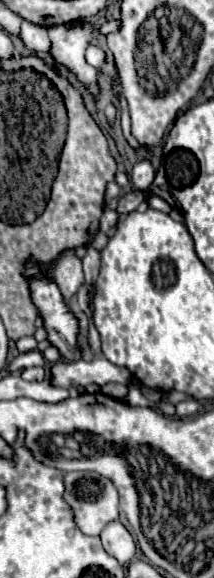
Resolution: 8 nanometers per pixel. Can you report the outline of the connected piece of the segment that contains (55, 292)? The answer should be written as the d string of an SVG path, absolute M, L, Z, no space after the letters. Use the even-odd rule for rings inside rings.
M27 260L25 266L23 266L23 276L29 282L31 302L37 308L39 316L43 318L43 328L47 332L47 340L51 342L51 346L55 346L59 350L63 360L75 362L75 360L81 360L81 346L77 342L77 336L81 332L79 330L79 318L71 312L69 302L65 300L65 296L61 294L55 278L51 276L53 268L55 268L55 260L47 262L47 264L41 264L41 262L35 262L35 260Z

